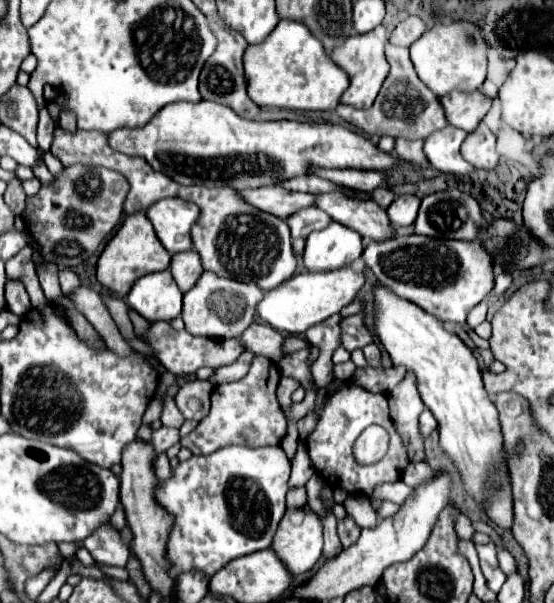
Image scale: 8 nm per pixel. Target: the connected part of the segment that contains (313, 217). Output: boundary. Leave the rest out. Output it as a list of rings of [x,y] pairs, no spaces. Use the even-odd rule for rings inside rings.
[[[316,206],[310,208],[302,208],[300,212],[294,212],[292,216],[286,218],[286,224],[292,230],[292,238],[308,238],[310,232],[314,230],[322,230],[330,224],[332,220],[326,216],[326,212],[322,212]]]

